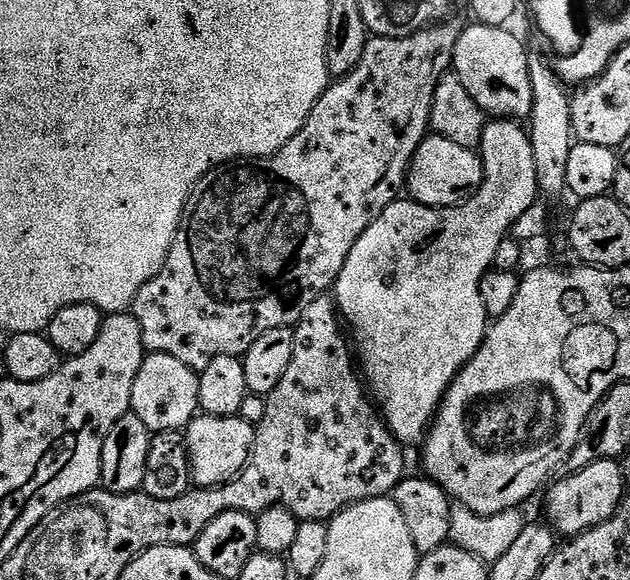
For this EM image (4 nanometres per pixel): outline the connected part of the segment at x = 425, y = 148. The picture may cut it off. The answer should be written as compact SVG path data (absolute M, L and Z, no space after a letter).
M429 134L413 155L407 192L416 203L430 210L455 208L474 196L484 180L485 167L480 155L470 145L451 142L451 138L446 136Z

